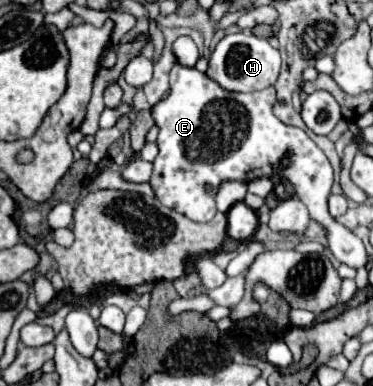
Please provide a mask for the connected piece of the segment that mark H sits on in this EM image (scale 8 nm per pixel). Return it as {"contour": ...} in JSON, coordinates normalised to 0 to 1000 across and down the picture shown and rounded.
{"contour":[[[657,75],[625,91],[603,91],[582,111],[560,153],[555,194],[609,236],[694,236],[727,225],[743,210],[748,179],[753,179],[748,132],[732,127],[716,101],[684,96],[668,75]]]}

